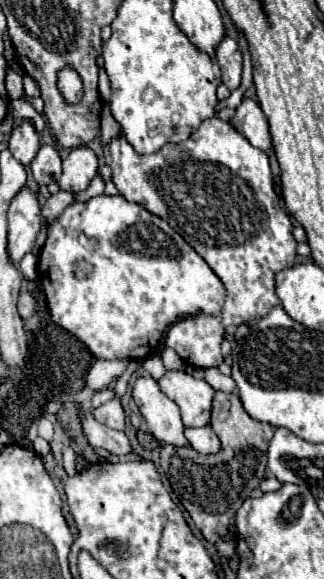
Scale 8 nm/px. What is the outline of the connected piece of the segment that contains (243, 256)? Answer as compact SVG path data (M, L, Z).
M217 116L205 120L183 144L165 144L155 154L137 154L125 136L117 136L103 146L105 164L113 170L113 182L123 198L145 206L149 212L161 216L179 232L189 246L211 266L227 290L227 300L223 312L213 318L207 314L197 314L177 320L165 338L165 346L173 348L187 364L197 368L211 368L223 362L221 340L225 328L231 324L251 322L269 314L273 306L279 306L275 294L275 274L295 266L297 262L297 242L293 238L293 222L287 212L281 210L277 194L273 190L273 174L269 166L269 156L263 150L257 150L249 140L237 132L229 122L219 120Z

